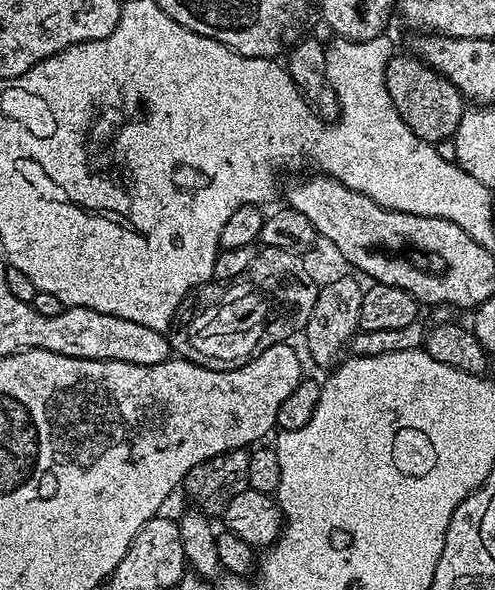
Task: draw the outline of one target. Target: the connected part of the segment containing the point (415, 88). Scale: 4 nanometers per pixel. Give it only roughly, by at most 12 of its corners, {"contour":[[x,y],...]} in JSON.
{"contour":[[390,57],[387,95],[420,141],[450,140],[467,112],[420,57]]}

